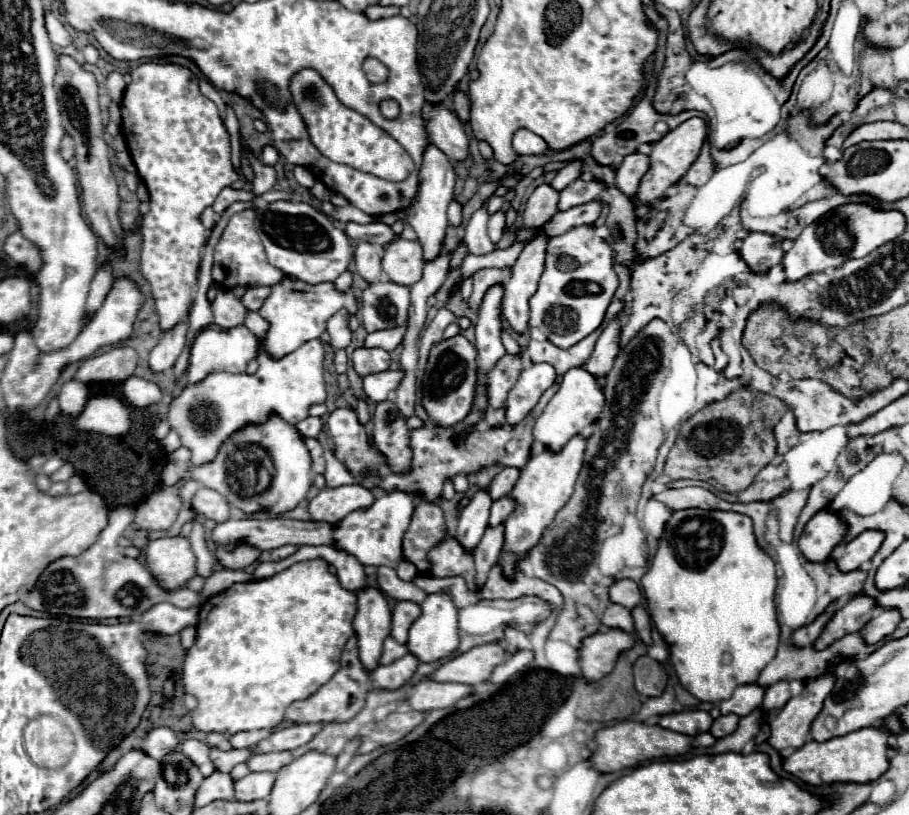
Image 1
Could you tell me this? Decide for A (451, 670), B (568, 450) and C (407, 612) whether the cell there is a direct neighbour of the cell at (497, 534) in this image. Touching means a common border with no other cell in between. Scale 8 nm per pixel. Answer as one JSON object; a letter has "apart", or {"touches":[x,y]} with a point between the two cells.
{"A":"apart","B":{"touches":[504,542]},"C":"apart"}

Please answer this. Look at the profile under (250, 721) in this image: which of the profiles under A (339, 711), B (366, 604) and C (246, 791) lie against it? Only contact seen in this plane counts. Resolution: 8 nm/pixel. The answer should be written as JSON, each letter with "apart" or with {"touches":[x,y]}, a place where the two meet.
{"A":{"touches":[321,684]},"B":{"touches":[355,613]},"C":"apart"}

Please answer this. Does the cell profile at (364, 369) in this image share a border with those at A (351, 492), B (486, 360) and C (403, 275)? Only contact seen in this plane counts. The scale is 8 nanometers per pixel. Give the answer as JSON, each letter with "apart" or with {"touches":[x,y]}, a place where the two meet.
{"A":"apart","B":"apart","C":"apart"}

